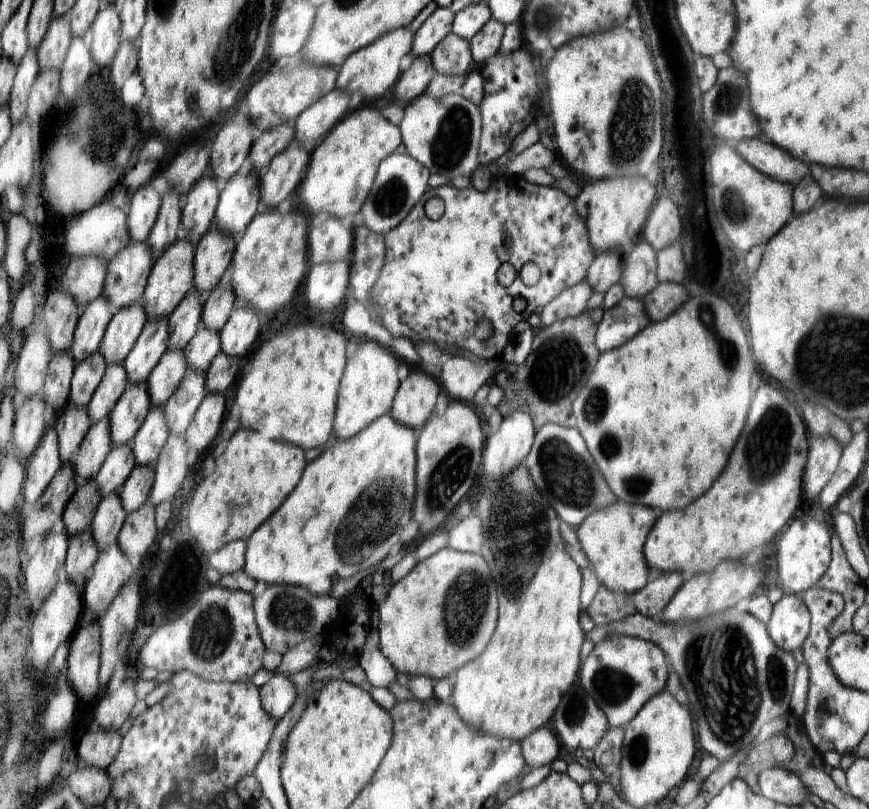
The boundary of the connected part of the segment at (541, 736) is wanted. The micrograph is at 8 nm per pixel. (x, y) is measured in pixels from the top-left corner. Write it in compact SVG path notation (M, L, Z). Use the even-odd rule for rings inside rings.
M551 727L538 729L536 733L530 734L524 741L519 742L524 751L526 762L531 768L551 765L559 752L559 743L556 733Z

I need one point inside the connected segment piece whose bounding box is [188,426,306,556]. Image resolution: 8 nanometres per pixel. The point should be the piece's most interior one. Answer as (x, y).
(252, 478)

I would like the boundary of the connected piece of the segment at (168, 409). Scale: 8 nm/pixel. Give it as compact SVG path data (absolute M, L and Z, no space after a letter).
M189 370L182 386L170 398L170 402L164 408L166 422L170 426L170 434L174 434L174 432L178 436L186 434L192 426L192 422L208 394L207 378L207 374Z

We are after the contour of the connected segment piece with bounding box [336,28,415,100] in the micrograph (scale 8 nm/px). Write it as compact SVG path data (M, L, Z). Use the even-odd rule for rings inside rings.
M401 28L379 38L365 49L357 50L354 58L350 58L350 62L346 62L346 66L341 66L338 71L336 88L338 90L346 89L346 92L351 95L361 94L362 98L368 98L368 100L382 96L398 80L398 76L400 76L398 64L400 64L402 56L406 56L413 49L412 38L414 37L412 30Z

